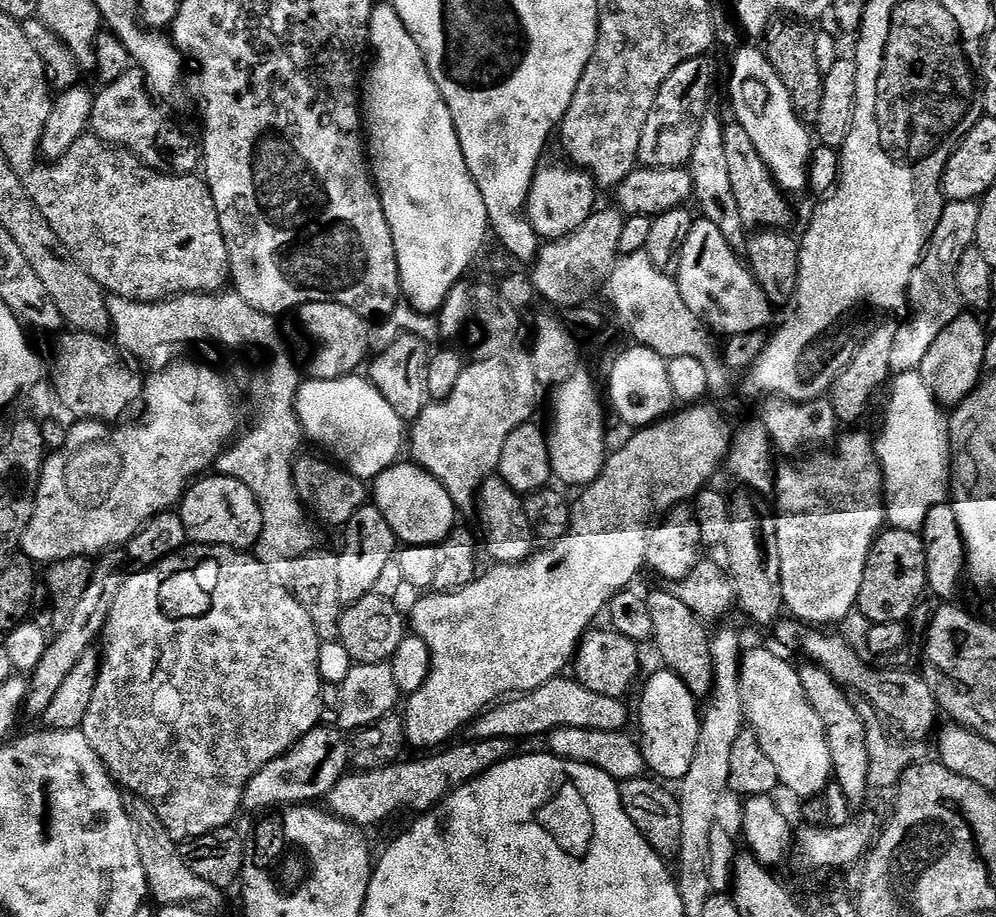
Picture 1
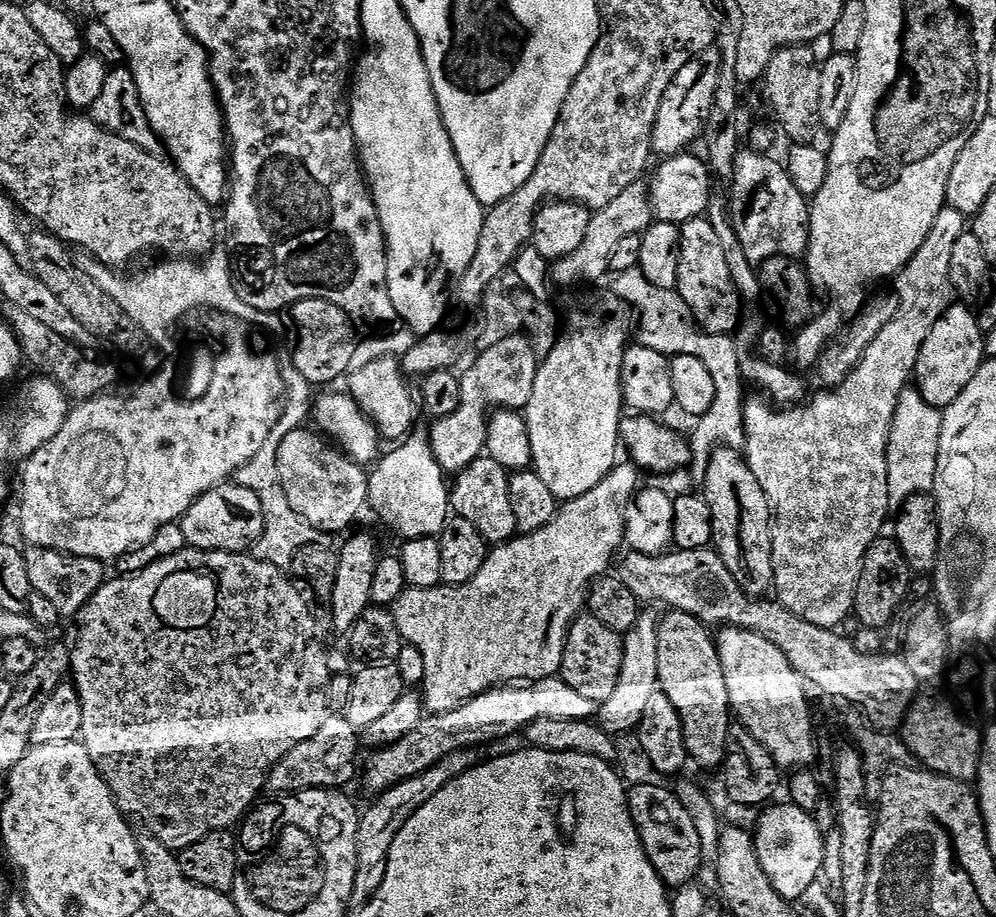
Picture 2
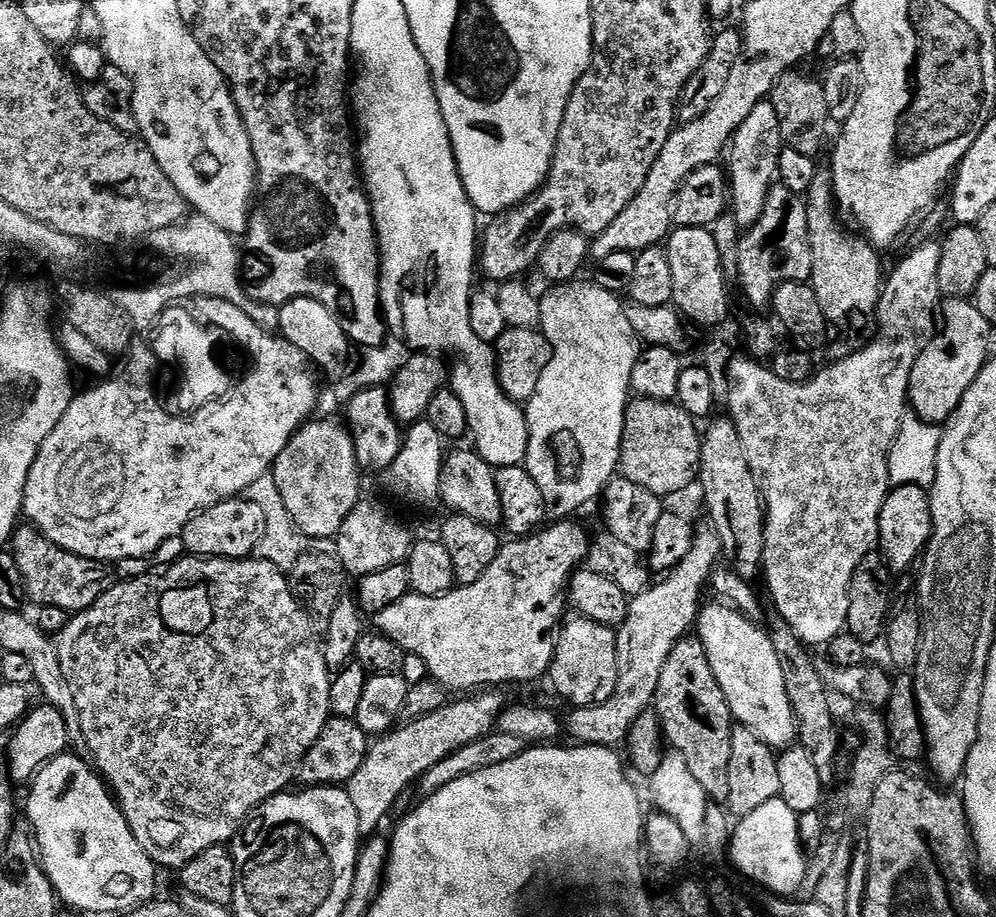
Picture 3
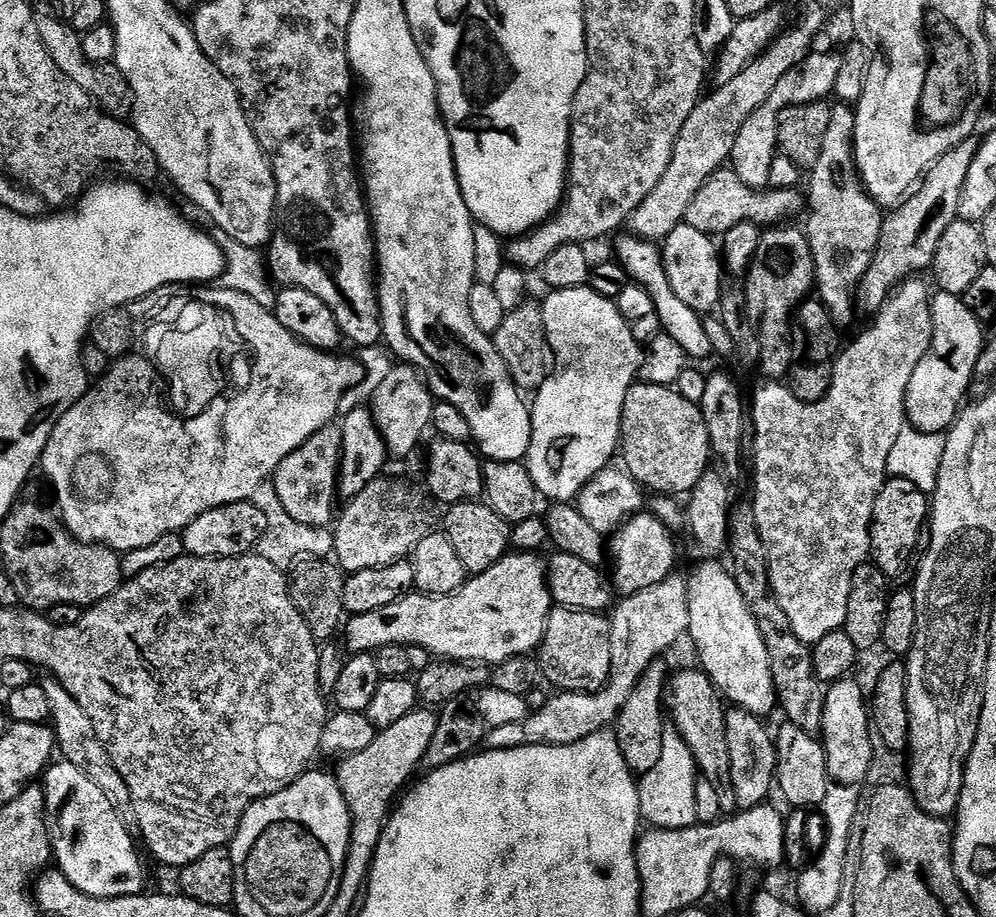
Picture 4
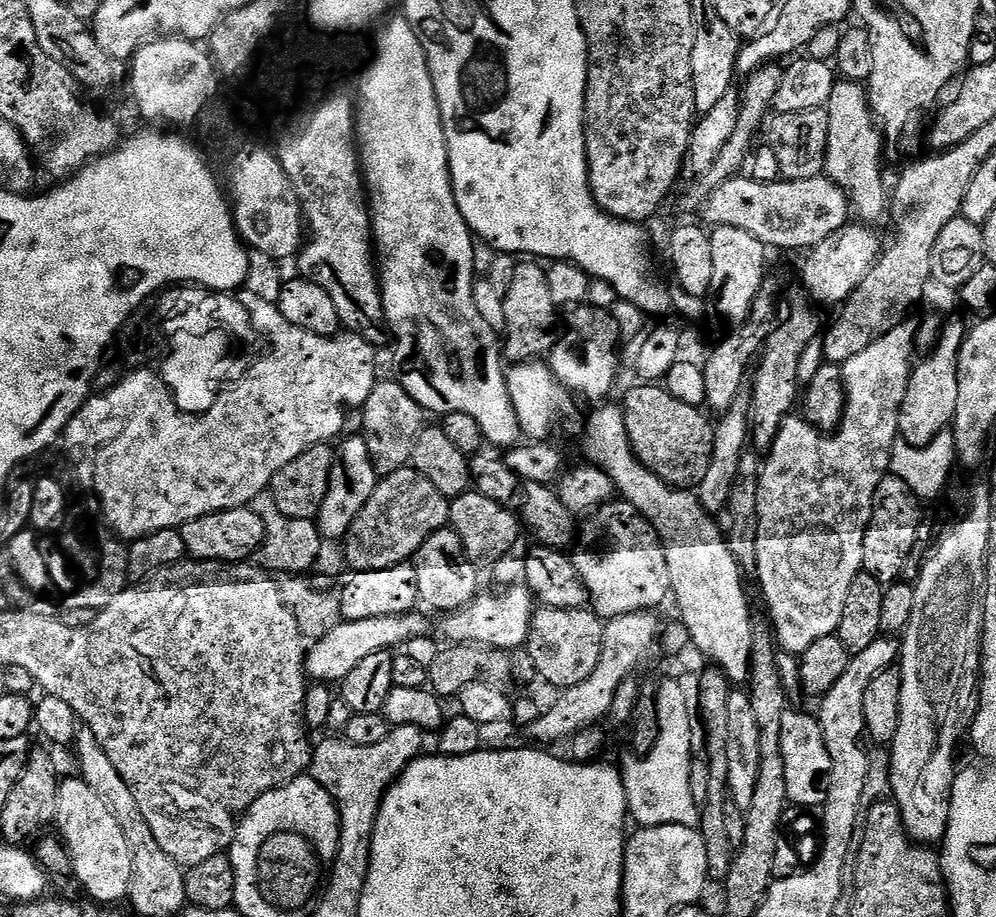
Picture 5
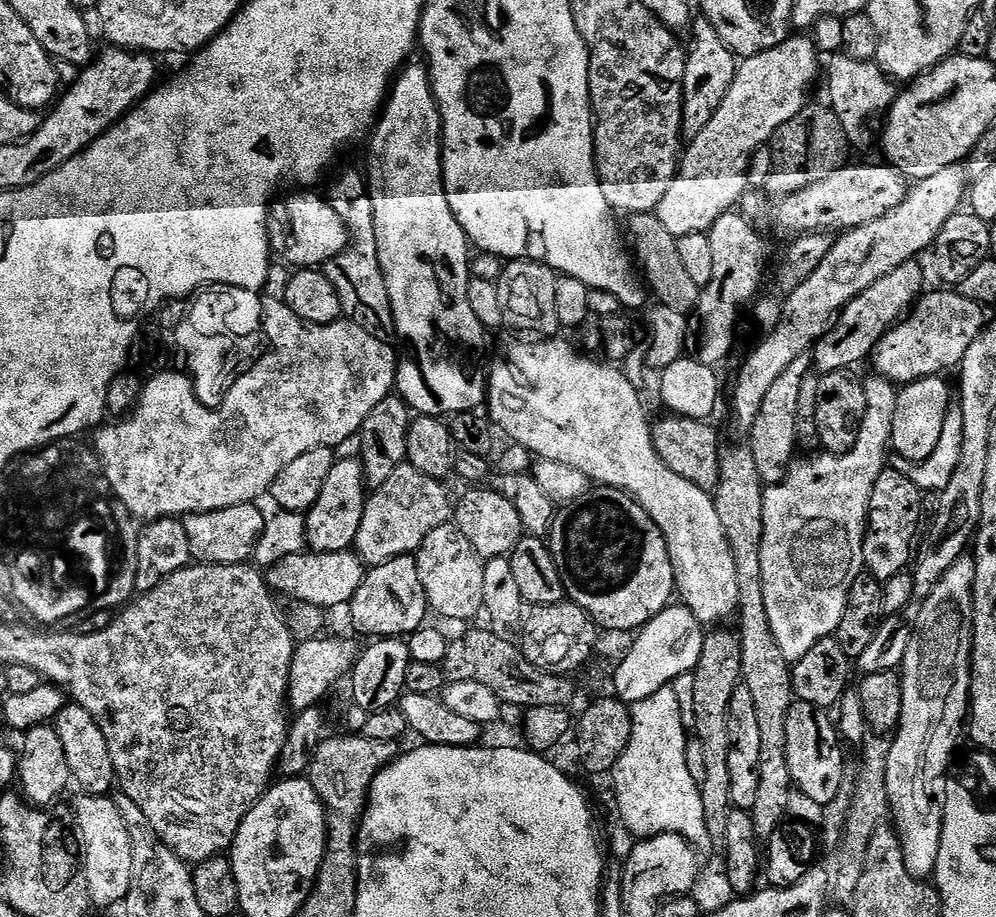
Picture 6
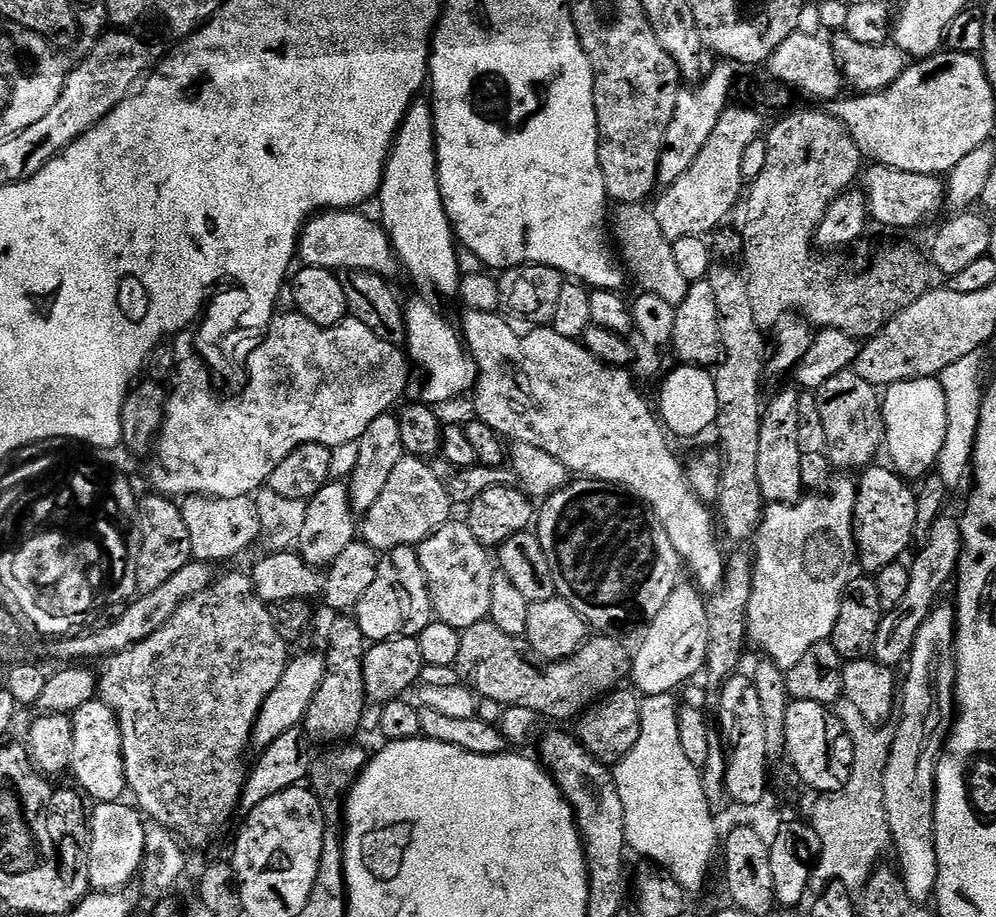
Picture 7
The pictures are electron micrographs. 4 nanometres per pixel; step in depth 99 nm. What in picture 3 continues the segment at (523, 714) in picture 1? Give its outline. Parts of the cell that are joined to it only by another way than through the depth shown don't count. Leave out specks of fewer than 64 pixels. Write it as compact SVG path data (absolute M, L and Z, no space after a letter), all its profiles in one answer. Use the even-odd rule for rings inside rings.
M484 690L469 695L472 696L469 700L460 700L457 704L446 702L438 710L401 723L391 732L379 737L369 747L362 766L358 766L358 774L354 774L354 778L350 778L346 785L350 802L354 802L358 810L361 829L379 829L376 827L379 826L380 819L395 806L396 799L407 790L411 780L412 783L419 781L424 772L430 770L430 766L442 762L446 754L493 731L506 707L506 701L500 692L503 691Z

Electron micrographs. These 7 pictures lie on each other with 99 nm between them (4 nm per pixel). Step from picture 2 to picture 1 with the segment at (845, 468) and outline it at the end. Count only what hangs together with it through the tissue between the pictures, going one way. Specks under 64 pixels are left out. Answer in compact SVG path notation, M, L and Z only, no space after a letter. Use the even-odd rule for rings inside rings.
M954 200L941 207L940 215L936 217L936 229L928 237L928 246L920 258L920 265L912 271L912 278L908 281L910 308L916 313L909 324L901 323L894 335L889 360L893 373L919 369L926 350L930 350L934 338L944 329L944 311L948 308L948 299L953 299L954 296L956 263L964 249L973 247L979 213L980 206L975 200ZM848 432L840 441L837 439L836 452L824 452L828 450L816 450L803 458L796 458L793 464L784 464L774 472L774 497L776 496L776 544L774 540L774 555L780 563L780 577L782 578L782 598L785 609L795 619L809 626L836 626L839 620L847 618L856 608L858 590L862 590L862 574L866 570L866 558L870 554L872 544L880 535L886 524L884 514L884 476L880 473L880 464L876 461L876 450L873 437L864 432Z

